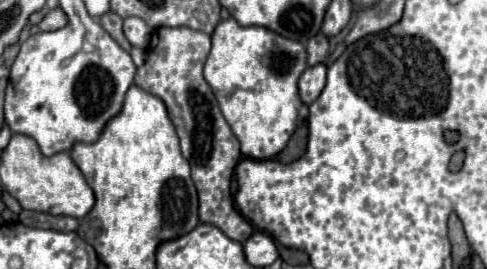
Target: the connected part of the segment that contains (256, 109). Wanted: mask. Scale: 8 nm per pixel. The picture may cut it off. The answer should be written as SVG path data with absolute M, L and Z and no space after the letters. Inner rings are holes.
M229 18L219 22L213 32L213 46L205 60L205 80L209 82L219 108L241 144L241 154L255 160L273 158L281 152L295 132L297 126L297 110L301 106L301 98L297 92L297 80L307 68L307 52L305 46L297 40L283 38L261 26L241 26L237 20Z

